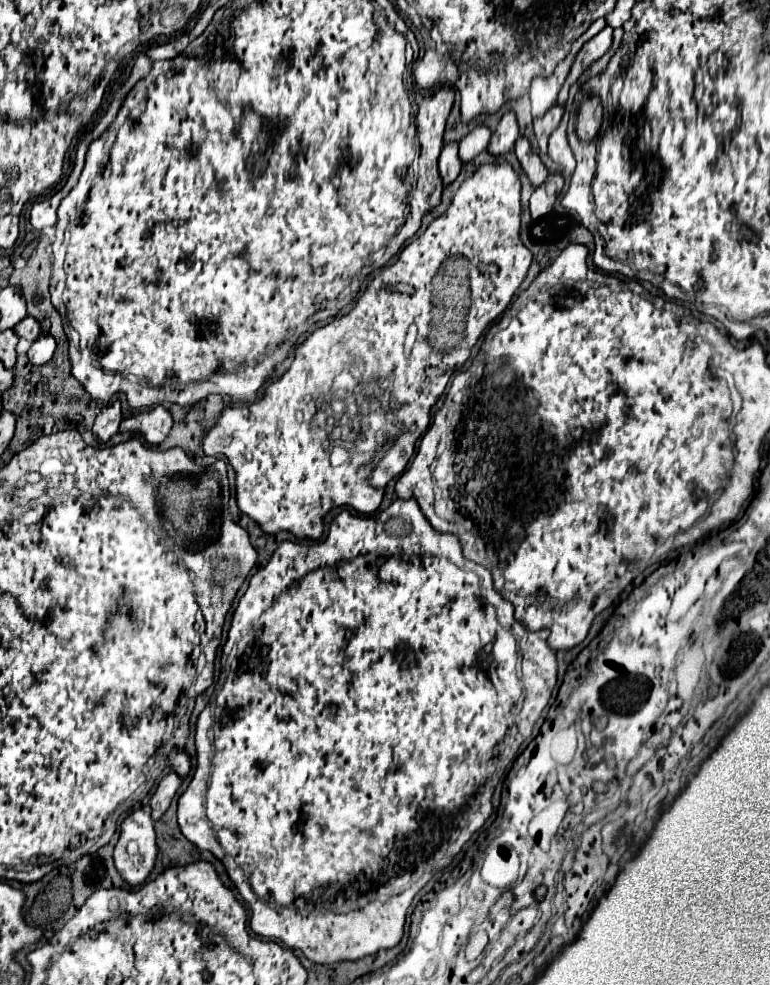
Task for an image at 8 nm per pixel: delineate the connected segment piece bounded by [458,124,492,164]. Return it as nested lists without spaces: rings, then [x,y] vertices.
[[[486,124],[476,126],[468,136],[464,136],[458,144],[460,144],[460,160],[466,164],[470,160],[474,160],[480,152],[484,152],[490,144],[492,138],[492,130]]]

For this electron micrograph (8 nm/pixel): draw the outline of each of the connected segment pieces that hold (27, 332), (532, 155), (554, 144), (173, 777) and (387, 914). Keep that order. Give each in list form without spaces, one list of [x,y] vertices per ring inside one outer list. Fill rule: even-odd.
[[[26,316],[24,320],[20,320],[20,322],[14,326],[14,330],[16,330],[18,336],[24,336],[24,338],[28,338],[28,340],[32,340],[32,342],[40,336],[38,320],[36,320],[36,318],[30,318],[30,316]]]
[[[520,136],[520,138],[516,140],[514,150],[516,150],[516,158],[518,158],[520,166],[524,168],[528,180],[532,182],[532,186],[542,186],[542,182],[544,182],[546,176],[548,176],[548,170],[546,170],[546,166],[540,162],[538,154],[530,148],[530,142],[528,142],[524,136]]]
[[[562,120],[562,124],[554,130],[554,134],[550,136],[550,144],[548,144],[548,154],[550,158],[560,164],[568,174],[574,172],[576,168],[576,160],[574,160],[574,154],[570,150],[570,144],[568,144],[568,138],[566,138],[566,120]]]
[[[170,772],[170,774],[166,774],[162,778],[162,782],[158,784],[158,788],[156,788],[156,792],[154,792],[152,800],[150,800],[150,804],[152,804],[152,818],[154,820],[158,820],[168,810],[168,806],[170,806],[172,798],[176,796],[178,788],[182,786],[182,782],[184,780],[176,772]]]
[[[400,498],[394,500],[386,510],[370,516],[360,516],[342,510],[330,522],[330,530],[324,540],[316,540],[310,544],[284,540],[272,554],[270,562],[250,578],[248,590],[244,592],[244,596],[238,602],[238,608],[234,610],[232,626],[228,632],[228,642],[232,650],[230,650],[230,662],[222,666],[226,682],[216,696],[216,708],[214,708],[216,722],[212,718],[212,704],[208,704],[200,712],[196,722],[196,752],[198,752],[196,772],[186,792],[178,798],[178,826],[190,842],[194,842],[202,850],[210,850],[216,858],[224,862],[232,882],[238,886],[240,896],[250,908],[250,928],[254,934],[280,940],[288,948],[300,950],[308,960],[318,964],[358,960],[362,956],[376,954],[378,950],[392,948],[400,942],[406,912],[414,896],[432,880],[436,872],[444,870],[452,862],[452,858],[460,852],[460,848],[492,814],[492,798],[488,794],[490,788],[494,788],[494,782],[490,782],[494,780],[494,770],[498,770],[494,766],[502,766],[500,770],[504,770],[506,774],[508,766],[514,762],[520,750],[520,744],[530,736],[536,720],[548,705],[552,690],[556,686],[556,652],[550,650],[546,642],[550,632],[548,630],[526,632],[526,628],[520,622],[516,622],[512,614],[514,614],[512,604],[492,588],[492,576],[488,568],[466,560],[462,556],[460,542],[454,534],[434,532],[434,528],[422,514],[420,506],[414,500],[400,500]],[[212,724],[216,736],[214,738],[216,754],[212,752],[212,740],[210,740]],[[212,758],[214,758],[212,784],[208,786]],[[210,824],[211,827],[214,826],[222,846],[218,846],[218,840],[214,838],[214,830],[210,830]],[[268,902],[274,906],[290,906],[296,910],[304,910],[304,902],[324,902],[325,907],[322,908],[323,913],[318,916],[302,916],[300,912],[294,912],[290,908],[282,910],[272,908]]]

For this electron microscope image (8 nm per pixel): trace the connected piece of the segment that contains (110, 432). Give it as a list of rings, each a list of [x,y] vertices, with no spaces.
[[[116,400],[112,406],[104,408],[96,416],[96,422],[94,422],[94,428],[92,428],[94,436],[100,442],[108,442],[118,432],[120,422],[122,422],[122,408],[120,408],[120,400]]]

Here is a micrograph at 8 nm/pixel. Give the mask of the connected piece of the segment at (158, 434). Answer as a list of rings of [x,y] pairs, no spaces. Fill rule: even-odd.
[[[156,406],[152,410],[140,412],[138,418],[134,416],[132,420],[136,420],[134,430],[138,430],[148,444],[162,444],[174,426],[170,410],[164,406]]]

